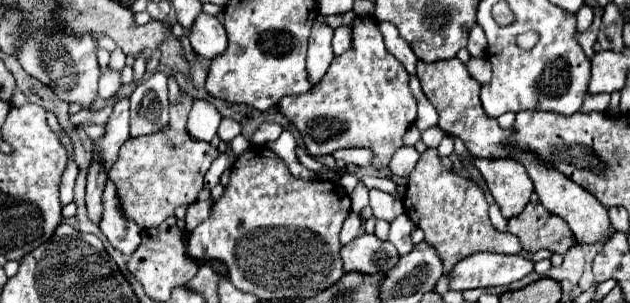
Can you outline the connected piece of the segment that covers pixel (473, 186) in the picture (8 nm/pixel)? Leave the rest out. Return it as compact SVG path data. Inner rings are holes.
M427 149L425 153L421 153L421 159L409 175L409 185L407 185L403 205L409 219L419 229L423 229L425 241L439 251L443 259L445 275L449 275L453 265L457 265L467 255L475 255L483 251L513 255L523 251L521 241L515 235L497 231L491 225L487 215L489 203L483 195L483 189L475 181L447 171L441 165L437 149Z

